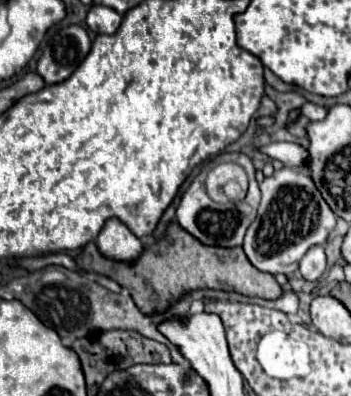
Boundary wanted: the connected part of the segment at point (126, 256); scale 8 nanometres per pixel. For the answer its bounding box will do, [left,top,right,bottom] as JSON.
[96,219,142,263]

